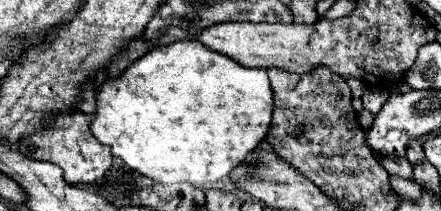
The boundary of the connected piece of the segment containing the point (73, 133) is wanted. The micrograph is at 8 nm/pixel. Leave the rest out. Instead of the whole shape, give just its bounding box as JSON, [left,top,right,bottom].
[19,112,113,184]

